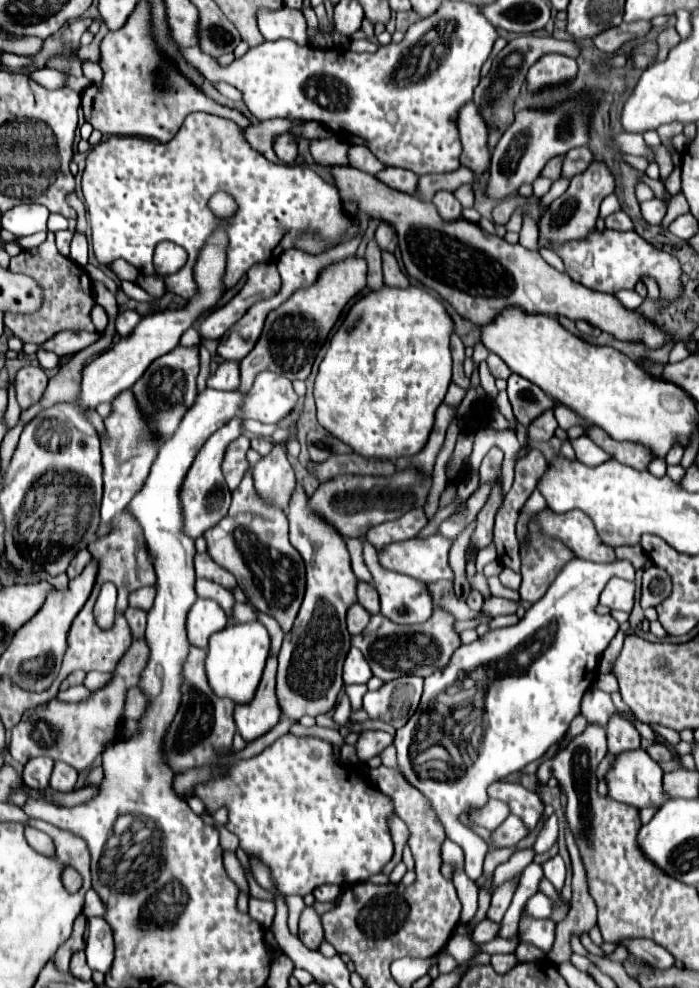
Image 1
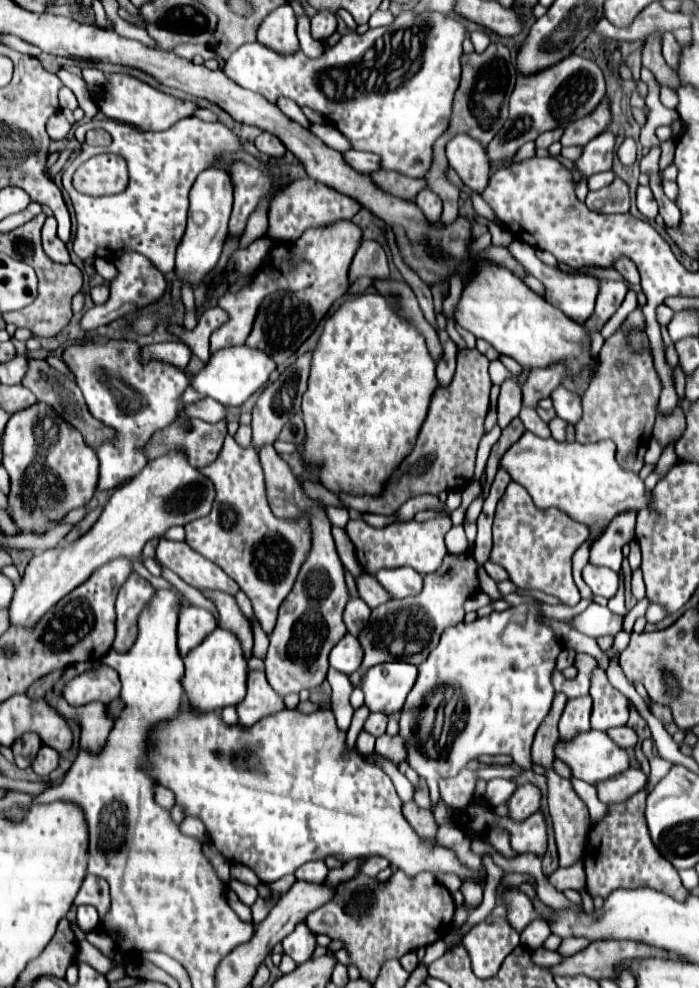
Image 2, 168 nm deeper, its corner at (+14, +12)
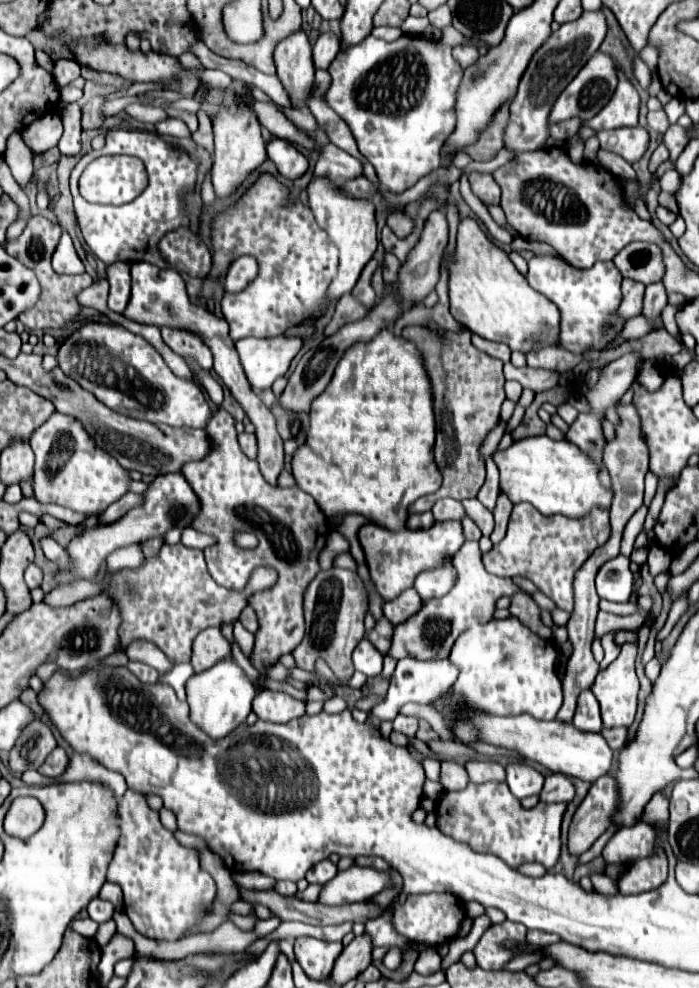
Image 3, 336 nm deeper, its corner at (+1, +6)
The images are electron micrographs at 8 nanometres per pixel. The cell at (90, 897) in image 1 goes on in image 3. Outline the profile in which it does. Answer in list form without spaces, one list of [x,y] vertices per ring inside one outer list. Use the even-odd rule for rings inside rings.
[[[106,882],[100,890],[100,898],[114,904],[116,908],[122,908],[122,902],[124,902],[124,896],[122,896],[122,888],[118,884],[112,884],[112,882]]]

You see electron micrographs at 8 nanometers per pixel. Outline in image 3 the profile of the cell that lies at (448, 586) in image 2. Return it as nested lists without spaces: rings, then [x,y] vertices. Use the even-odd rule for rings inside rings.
[[[464,542],[464,546],[456,552],[452,564],[456,568],[456,582],[452,590],[440,598],[422,602],[418,614],[394,626],[392,646],[388,648],[386,656],[394,660],[408,656],[416,660],[444,660],[450,654],[460,632],[464,632],[474,622],[486,624],[492,618],[494,602],[500,596],[512,596],[518,592],[518,588],[512,584],[510,578],[498,578],[486,572],[478,542]]]

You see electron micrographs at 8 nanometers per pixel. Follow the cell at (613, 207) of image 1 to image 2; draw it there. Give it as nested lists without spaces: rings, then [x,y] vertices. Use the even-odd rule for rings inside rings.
[[[609,170],[609,172],[601,172],[601,174],[595,174],[589,178],[589,190],[599,190],[603,186],[609,186],[613,182],[615,174]]]

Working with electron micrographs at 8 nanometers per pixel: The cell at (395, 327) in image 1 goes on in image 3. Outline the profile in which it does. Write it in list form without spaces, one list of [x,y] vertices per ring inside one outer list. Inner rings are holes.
[[[382,330],[366,342],[346,348],[330,384],[312,404],[308,440],[294,452],[292,472],[298,488],[308,492],[326,516],[356,512],[388,530],[402,530],[408,506],[440,488],[442,476],[432,456],[434,434],[434,396],[418,346],[404,336]]]

